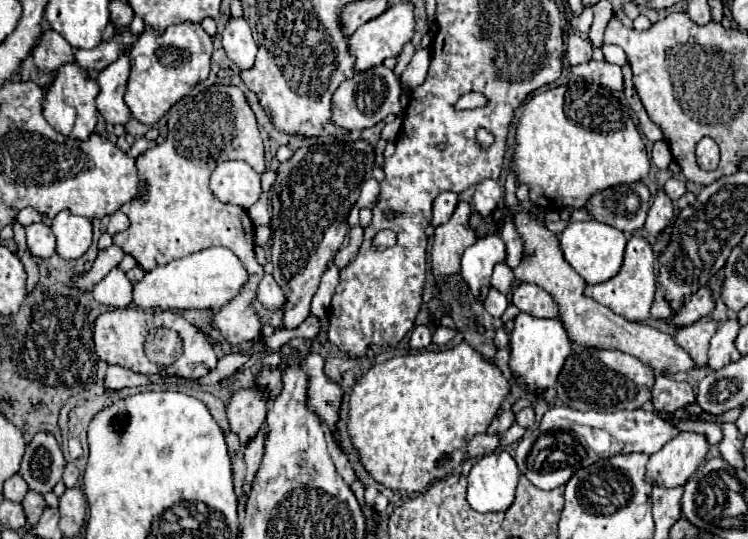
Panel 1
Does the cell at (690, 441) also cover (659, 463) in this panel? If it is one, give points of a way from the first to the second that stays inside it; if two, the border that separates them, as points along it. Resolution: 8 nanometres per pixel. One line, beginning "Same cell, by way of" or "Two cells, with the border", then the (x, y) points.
Same cell, by way of (664, 457)

